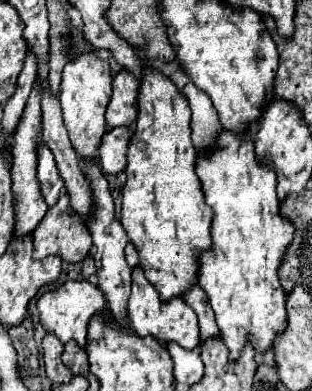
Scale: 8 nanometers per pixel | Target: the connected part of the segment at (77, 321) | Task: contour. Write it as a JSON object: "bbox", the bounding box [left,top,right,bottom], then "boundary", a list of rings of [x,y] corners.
{"bbox":[36,280,108,348],"boundary":[[[68,280],[60,288],[44,292],[38,298],[36,306],[38,306],[38,312],[40,312],[40,322],[48,332],[54,332],[62,344],[66,344],[68,340],[76,340],[78,346],[82,346],[82,348],[86,344],[88,318],[92,318],[98,312],[108,314],[108,304],[106,304],[104,294],[100,292],[98,286],[92,286],[88,280],[82,280],[82,282]]]}

